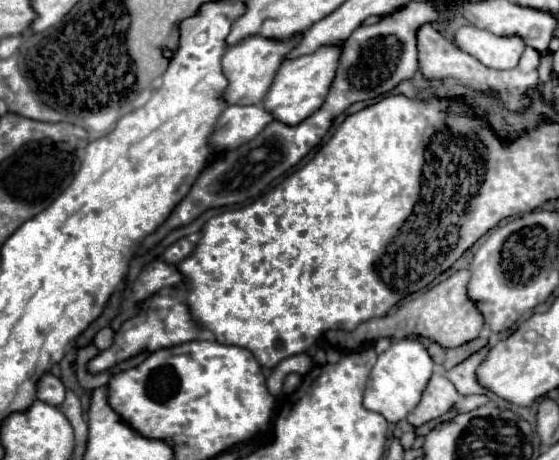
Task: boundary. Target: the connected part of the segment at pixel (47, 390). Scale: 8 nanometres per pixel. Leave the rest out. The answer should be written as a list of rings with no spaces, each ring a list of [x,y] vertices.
[[[44,374],[38,380],[38,392],[36,392],[36,396],[38,396],[38,400],[42,400],[46,404],[60,406],[64,402],[64,396],[66,396],[66,386],[54,374]]]

